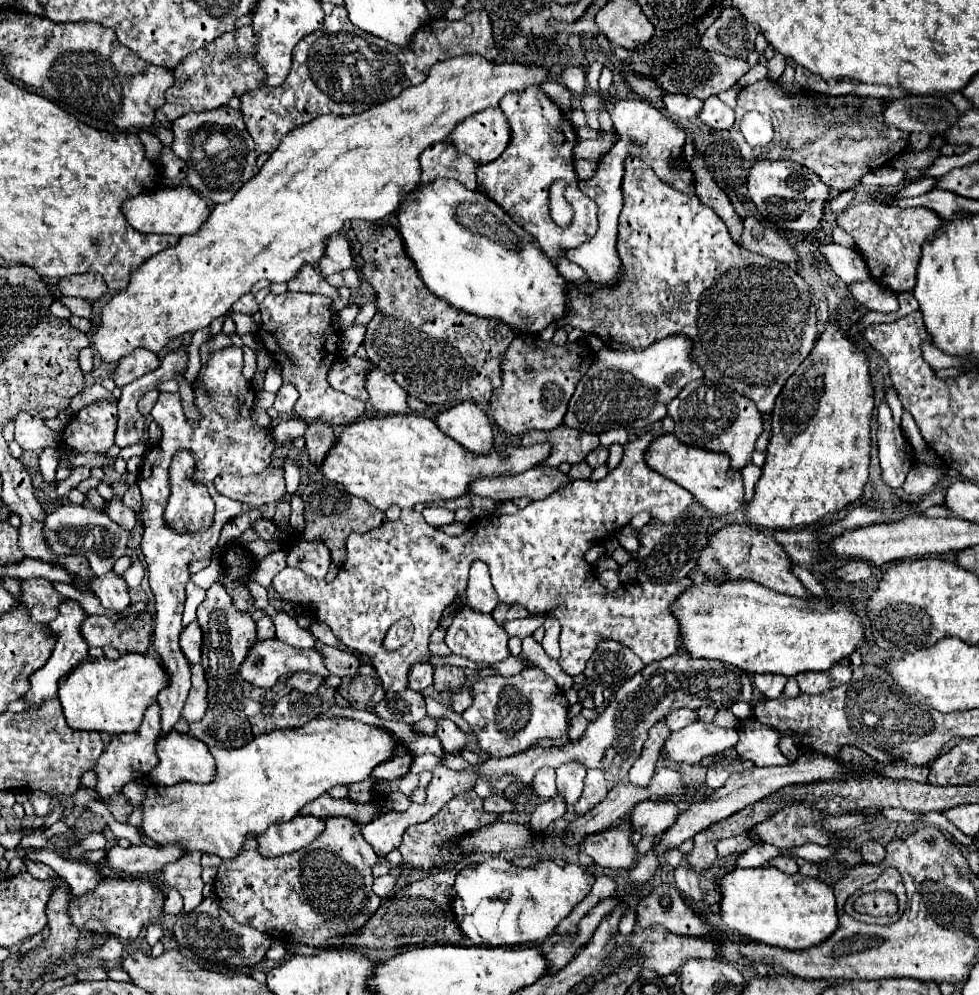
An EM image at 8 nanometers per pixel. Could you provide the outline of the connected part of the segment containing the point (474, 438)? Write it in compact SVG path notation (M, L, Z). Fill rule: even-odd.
M458 403L432 417L438 429L474 453L488 453L492 447L492 427L486 413L476 403Z

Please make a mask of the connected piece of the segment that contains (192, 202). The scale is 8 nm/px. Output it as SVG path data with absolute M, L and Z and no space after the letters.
M188 185L164 187L158 191L148 191L146 195L136 195L132 199L126 199L122 211L126 221L140 233L168 233L178 237L192 235L194 231L198 231L210 215L208 205Z

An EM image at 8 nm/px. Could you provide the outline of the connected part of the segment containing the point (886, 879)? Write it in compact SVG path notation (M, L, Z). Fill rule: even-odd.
M884 869L882 875L880 875L874 883L864 885L862 889L858 889L854 895L848 897L848 901L846 901L846 905L844 905L844 911L846 911L850 917L860 919L860 921L868 921L868 923L892 923L892 919L898 919L898 917L904 913L904 907L906 907L906 891L904 891L900 873L898 873L896 869ZM868 891L890 891L890 893L894 893L896 899L898 899L898 913L896 913L894 917L870 917L870 915L860 915L860 913L856 913L856 911L852 909L852 903L854 903L860 895L864 895L864 893L868 893Z

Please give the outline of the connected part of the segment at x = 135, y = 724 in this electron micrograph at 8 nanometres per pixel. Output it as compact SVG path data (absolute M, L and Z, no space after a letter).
M128 653L116 661L106 657L86 659L60 681L58 699L72 729L120 735L132 733L140 727L144 711L156 701L156 695L168 685L168 681L170 675L160 661L150 655Z

